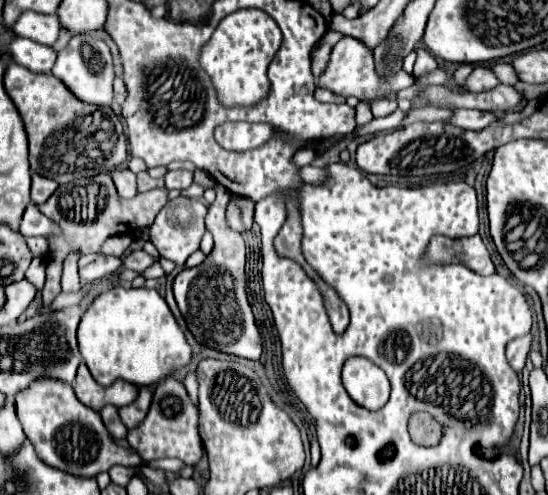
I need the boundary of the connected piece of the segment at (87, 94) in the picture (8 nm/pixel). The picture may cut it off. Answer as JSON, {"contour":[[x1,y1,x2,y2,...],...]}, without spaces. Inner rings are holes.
{"contour":[[73,36,69,44,57,54,57,62,53,66,53,76,59,78,69,90,83,102,97,106,111,106,113,100,113,60,105,42,95,40,91,36]]}

